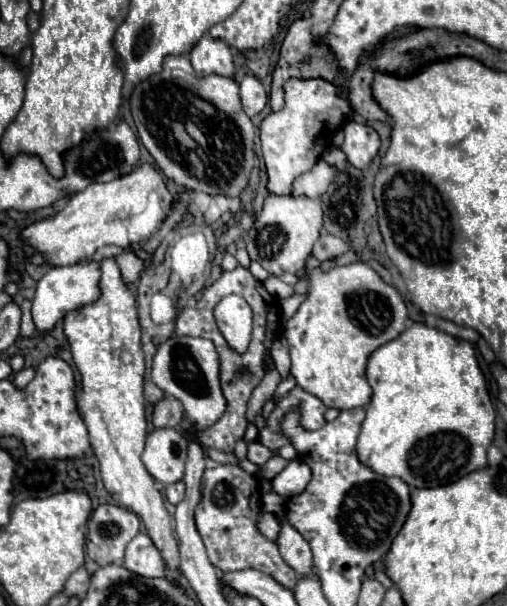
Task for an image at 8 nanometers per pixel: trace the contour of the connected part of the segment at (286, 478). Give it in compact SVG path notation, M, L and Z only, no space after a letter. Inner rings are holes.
M293 460L293 462L287 464L287 468L279 476L275 476L271 480L273 492L277 492L283 498L297 496L297 494L301 494L307 488L311 478L313 478L311 468L305 462L301 462L301 460Z

